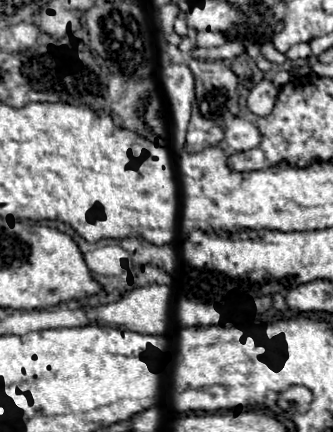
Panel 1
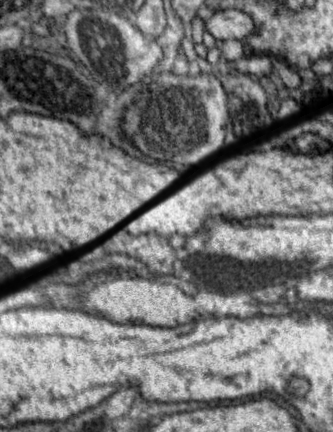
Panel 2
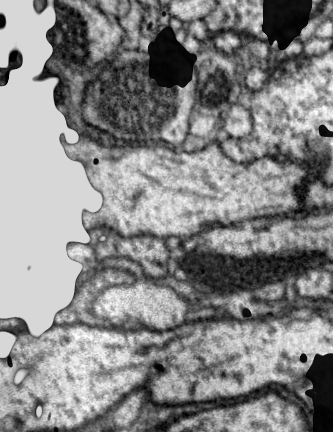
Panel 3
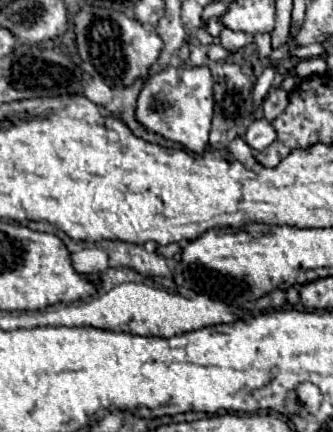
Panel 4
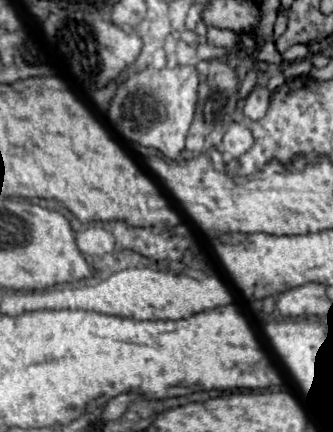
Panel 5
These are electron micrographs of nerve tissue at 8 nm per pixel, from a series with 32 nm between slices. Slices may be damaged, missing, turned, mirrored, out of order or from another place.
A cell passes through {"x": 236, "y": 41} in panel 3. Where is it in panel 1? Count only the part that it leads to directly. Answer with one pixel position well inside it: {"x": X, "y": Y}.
{"x": 236, "y": 49}

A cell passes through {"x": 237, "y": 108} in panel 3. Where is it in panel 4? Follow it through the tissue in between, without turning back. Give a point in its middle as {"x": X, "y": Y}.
{"x": 260, "y": 135}

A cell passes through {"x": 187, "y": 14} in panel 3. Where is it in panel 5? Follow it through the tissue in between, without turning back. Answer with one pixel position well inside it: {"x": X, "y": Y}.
{"x": 240, "y": 14}

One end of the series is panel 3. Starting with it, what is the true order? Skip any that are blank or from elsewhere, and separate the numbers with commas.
3, 2, 1, 5, 4

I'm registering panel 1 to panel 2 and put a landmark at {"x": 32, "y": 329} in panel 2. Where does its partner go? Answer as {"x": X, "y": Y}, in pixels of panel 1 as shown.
{"x": 54, "y": 347}

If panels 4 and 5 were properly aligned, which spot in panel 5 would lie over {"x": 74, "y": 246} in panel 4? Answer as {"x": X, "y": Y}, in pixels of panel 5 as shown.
{"x": 82, "y": 226}

